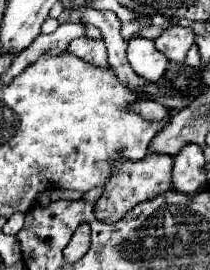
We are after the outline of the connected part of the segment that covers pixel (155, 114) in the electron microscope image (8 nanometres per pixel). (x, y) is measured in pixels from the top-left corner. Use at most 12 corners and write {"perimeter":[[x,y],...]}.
{"perimeter":[[141,100],[133,106],[149,120],[161,120],[167,108]]}

